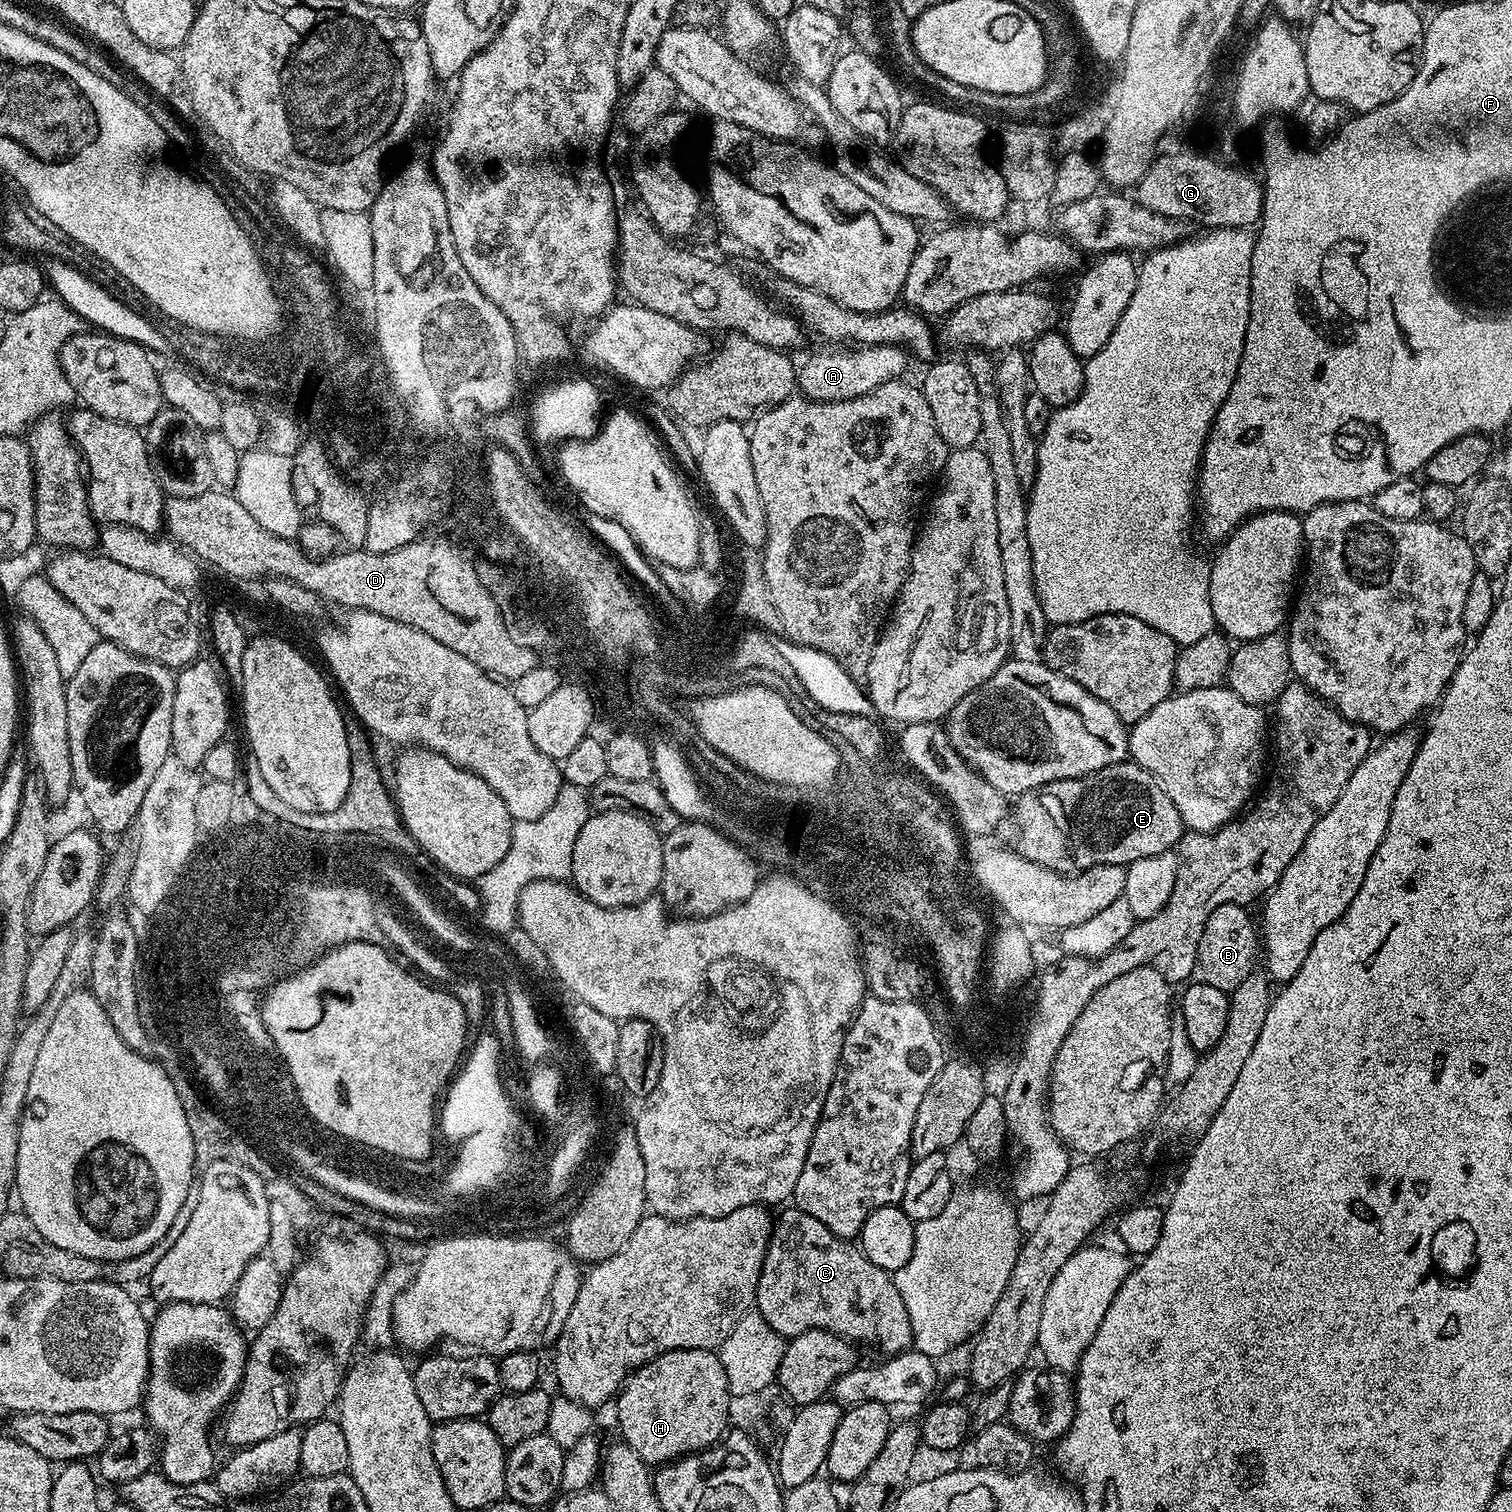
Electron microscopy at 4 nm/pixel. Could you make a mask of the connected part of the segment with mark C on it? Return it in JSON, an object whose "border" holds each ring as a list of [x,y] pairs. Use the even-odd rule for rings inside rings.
{"border":[[[789,1206],[775,1221],[759,1274],[755,1307],[771,1328],[785,1338],[805,1333],[808,1329],[822,1328],[856,1344],[872,1342],[882,1348],[886,1356],[908,1351],[913,1345],[909,1314],[893,1277],[874,1266],[855,1243],[834,1235],[818,1218],[795,1206]]]}

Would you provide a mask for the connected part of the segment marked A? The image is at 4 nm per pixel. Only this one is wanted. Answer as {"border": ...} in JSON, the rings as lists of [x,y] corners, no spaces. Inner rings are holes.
{"border":[[[870,344],[861,347],[856,352],[822,352],[818,356],[812,356],[804,365],[798,368],[798,392],[805,400],[817,400],[818,402],[846,402],[850,398],[858,398],[862,394],[870,394],[870,390],[878,390],[891,380],[901,379],[908,368],[909,353],[896,344]]]}

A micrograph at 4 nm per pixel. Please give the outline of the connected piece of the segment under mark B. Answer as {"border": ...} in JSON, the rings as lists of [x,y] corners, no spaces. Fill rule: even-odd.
{"border":[[[1227,903],[1218,906],[1206,920],[1202,942],[1199,943],[1197,967],[1203,983],[1231,994],[1255,969],[1254,958],[1258,956],[1258,930],[1254,928],[1248,910],[1240,904]]]}

